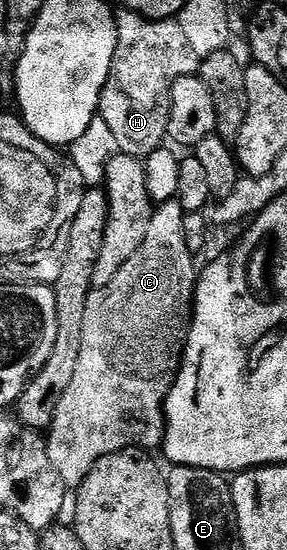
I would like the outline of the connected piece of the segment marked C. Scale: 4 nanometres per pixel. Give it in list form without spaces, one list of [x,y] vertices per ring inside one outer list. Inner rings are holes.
[[[178,200],[174,202],[160,202],[156,205],[155,214],[149,220],[149,229],[145,234],[145,244],[137,248],[137,252],[125,264],[121,264],[121,272],[113,276],[107,286],[94,287],[89,296],[89,304],[85,304],[85,328],[81,328],[81,356],[77,356],[77,372],[73,372],[73,384],[69,384],[69,392],[61,396],[61,404],[57,404],[57,412],[53,416],[51,429],[46,431],[47,455],[57,468],[57,476],[68,488],[77,488],[89,476],[93,464],[110,454],[122,450],[137,449],[155,452],[162,447],[163,437],[167,431],[167,416],[165,407],[167,397],[179,375],[179,365],[183,363],[183,350],[187,347],[187,331],[191,328],[191,315],[195,309],[195,284],[197,281],[196,255],[189,252],[185,244],[185,228],[183,227],[184,210]]]

